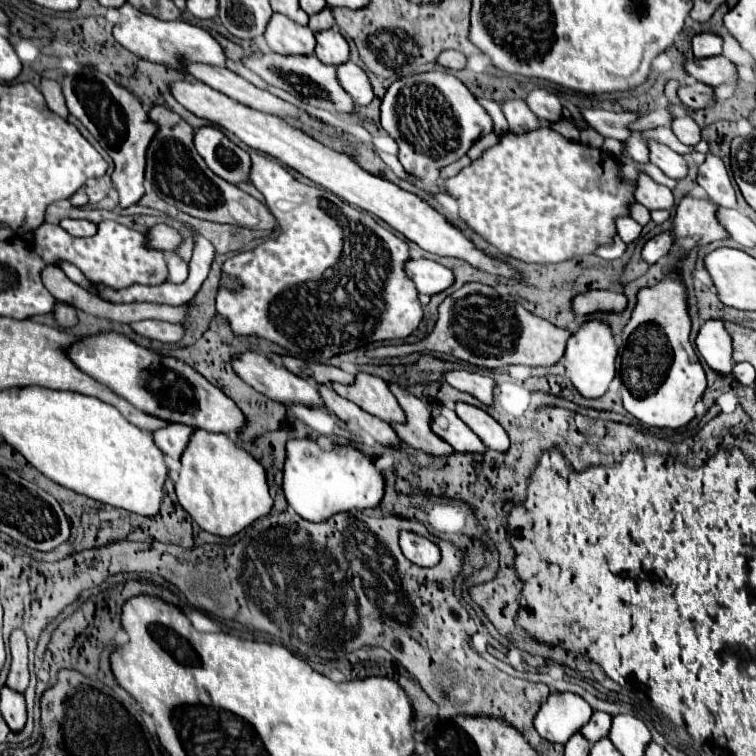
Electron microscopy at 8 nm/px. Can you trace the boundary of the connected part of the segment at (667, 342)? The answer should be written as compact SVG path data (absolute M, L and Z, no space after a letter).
M677 274L639 292L637 306L621 334L619 374L631 394L631 398L621 398L623 408L641 424L679 430L695 418L695 404L705 392L707 380L689 342L689 330L691 320L687 314L685 286Z

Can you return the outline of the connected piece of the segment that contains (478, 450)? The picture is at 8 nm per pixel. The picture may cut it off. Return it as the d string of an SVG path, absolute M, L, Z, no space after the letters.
M433 404L433 432L437 432L445 442L449 442L457 452L465 454L485 454L485 444L477 438L469 426L465 426L457 414L451 408L445 408L443 404Z

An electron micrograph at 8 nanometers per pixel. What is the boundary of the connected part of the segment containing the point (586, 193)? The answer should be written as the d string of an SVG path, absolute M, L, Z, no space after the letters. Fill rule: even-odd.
M539 128L535 132L529 132L529 134L505 134L501 136L499 144L489 148L479 160L475 160L471 166L463 168L457 176L445 180L445 186L449 190L449 194L457 200L457 206L459 206L459 216L477 232L481 234L487 242L491 242L499 252L503 252L505 256L511 256L511 258L517 258L517 260L523 260L523 262L563 262L563 260L569 260L573 256L583 256L583 254L591 254L591 250L595 250L597 246L603 246L603 244L609 244L615 236L615 220L619 216L627 216L629 214L629 206L635 202L633 198L633 190L635 190L635 184L631 182L621 182L621 178L617 176L617 162L603 150L595 150L595 148L589 148L585 144L579 144L579 142L571 142L571 140L565 140L559 132L551 130L551 128ZM607 170L613 170L613 174L609 176Z

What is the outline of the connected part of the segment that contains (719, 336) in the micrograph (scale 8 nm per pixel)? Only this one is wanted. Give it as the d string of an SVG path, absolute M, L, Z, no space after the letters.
M709 320L705 326L699 330L699 336L695 340L705 364L721 374L729 376L733 362L731 362L731 336L723 328L721 320Z

